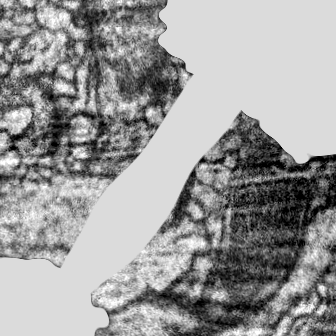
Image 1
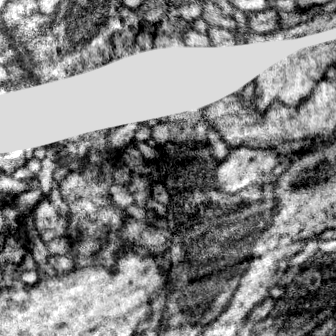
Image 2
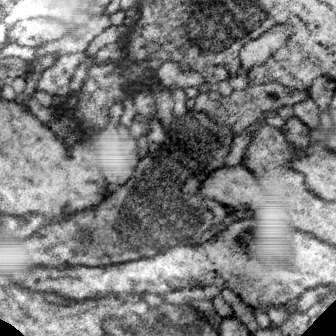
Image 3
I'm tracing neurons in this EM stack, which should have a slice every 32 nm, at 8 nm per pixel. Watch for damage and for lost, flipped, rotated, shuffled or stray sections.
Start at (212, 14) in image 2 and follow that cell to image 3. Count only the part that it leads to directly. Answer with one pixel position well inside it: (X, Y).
(309, 112)

